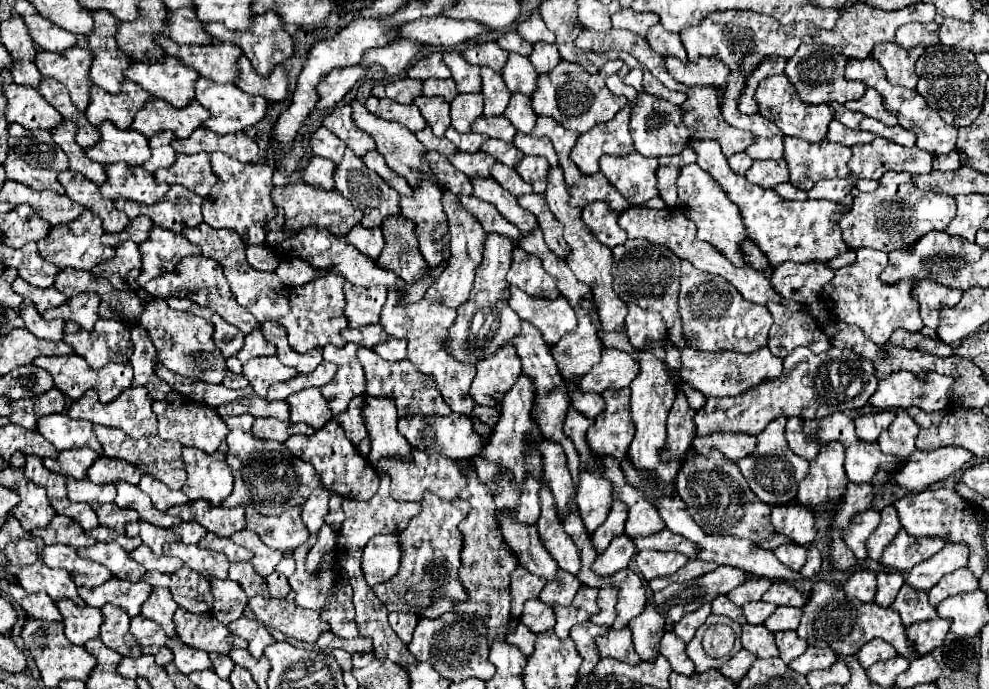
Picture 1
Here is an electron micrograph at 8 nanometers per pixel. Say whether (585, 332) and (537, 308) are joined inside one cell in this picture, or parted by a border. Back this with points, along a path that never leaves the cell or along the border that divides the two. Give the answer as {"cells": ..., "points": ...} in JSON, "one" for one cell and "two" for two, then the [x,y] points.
{"cells":"two","points":[[551,348],[551,346],[555,345],[555,342],[565,337],[566,333],[573,331],[577,327],[575,308]]}

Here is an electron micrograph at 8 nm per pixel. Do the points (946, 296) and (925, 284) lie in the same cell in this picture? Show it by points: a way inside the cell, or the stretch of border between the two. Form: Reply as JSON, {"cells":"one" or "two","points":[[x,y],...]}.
{"cells":"one","points":[[936,290]]}

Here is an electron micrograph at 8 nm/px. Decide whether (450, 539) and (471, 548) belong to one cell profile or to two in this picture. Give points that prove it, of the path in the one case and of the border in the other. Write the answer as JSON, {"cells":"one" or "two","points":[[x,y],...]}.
{"cells":"two","points":[[463,587],[462,584],[459,584],[458,579],[459,554],[462,552],[462,534],[459,532],[458,525],[466,519],[471,509],[470,505]]}

